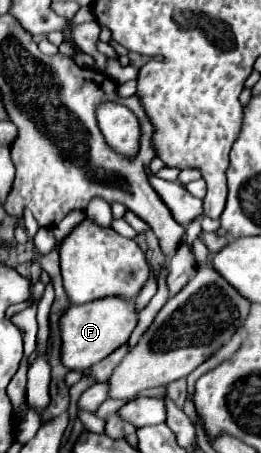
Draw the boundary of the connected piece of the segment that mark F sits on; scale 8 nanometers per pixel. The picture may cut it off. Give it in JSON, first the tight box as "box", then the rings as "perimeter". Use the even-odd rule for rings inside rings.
{"box":[59,299,137,371],"perimeter":[[[101,299],[87,307],[69,307],[59,321],[61,331],[61,363],[71,371],[85,371],[105,359],[121,343],[125,343],[137,325],[133,303],[125,299]]]}

